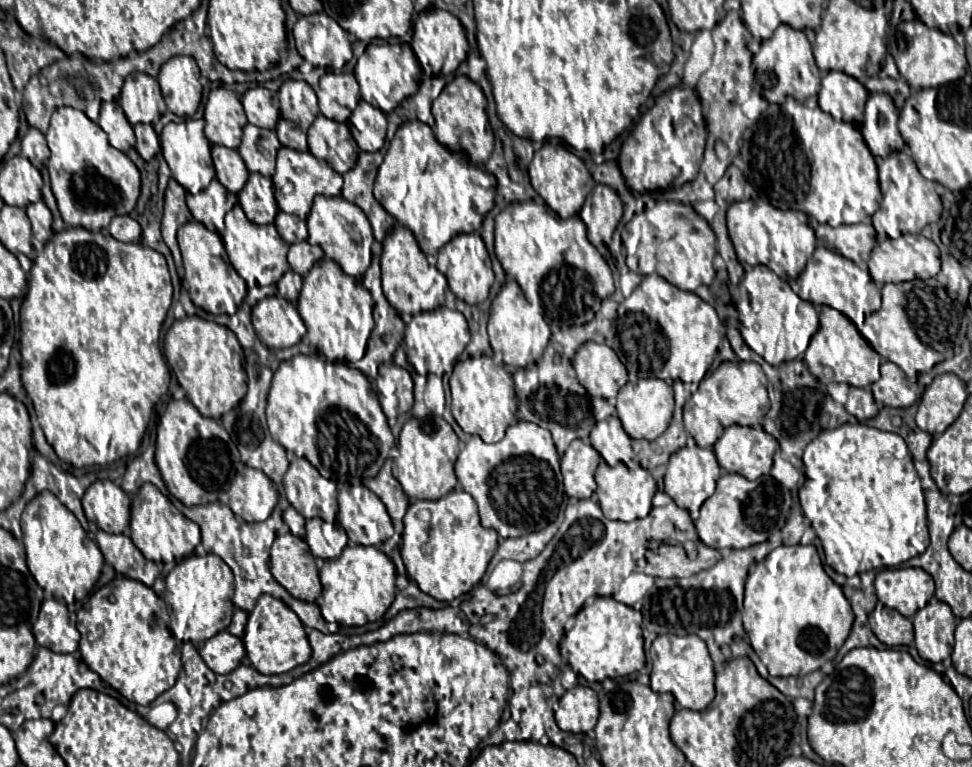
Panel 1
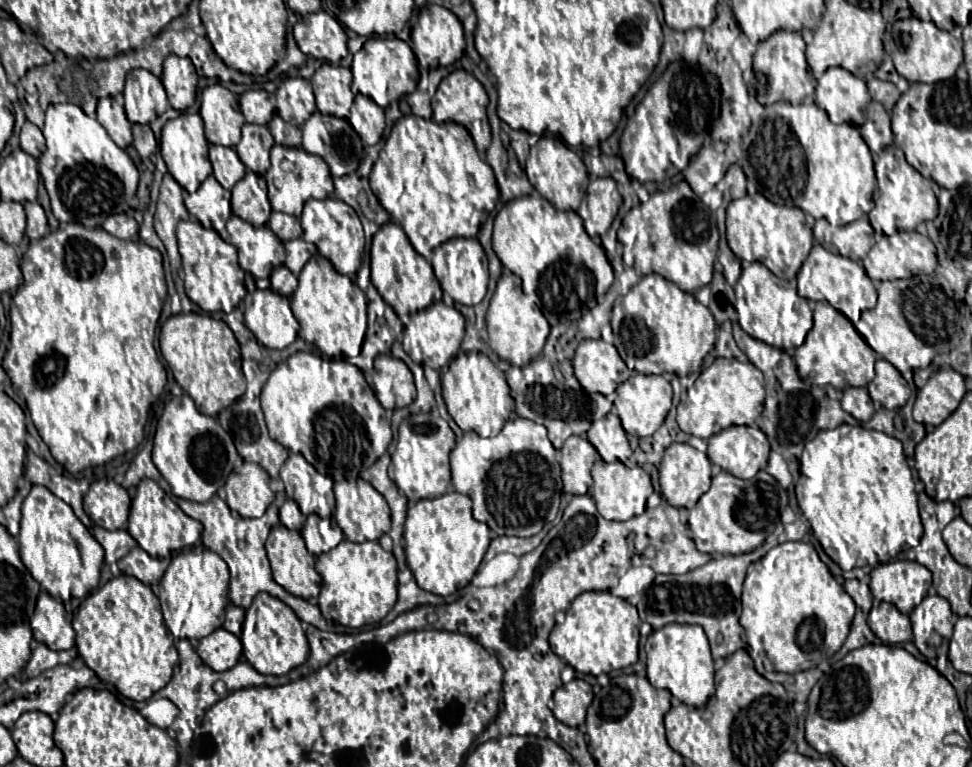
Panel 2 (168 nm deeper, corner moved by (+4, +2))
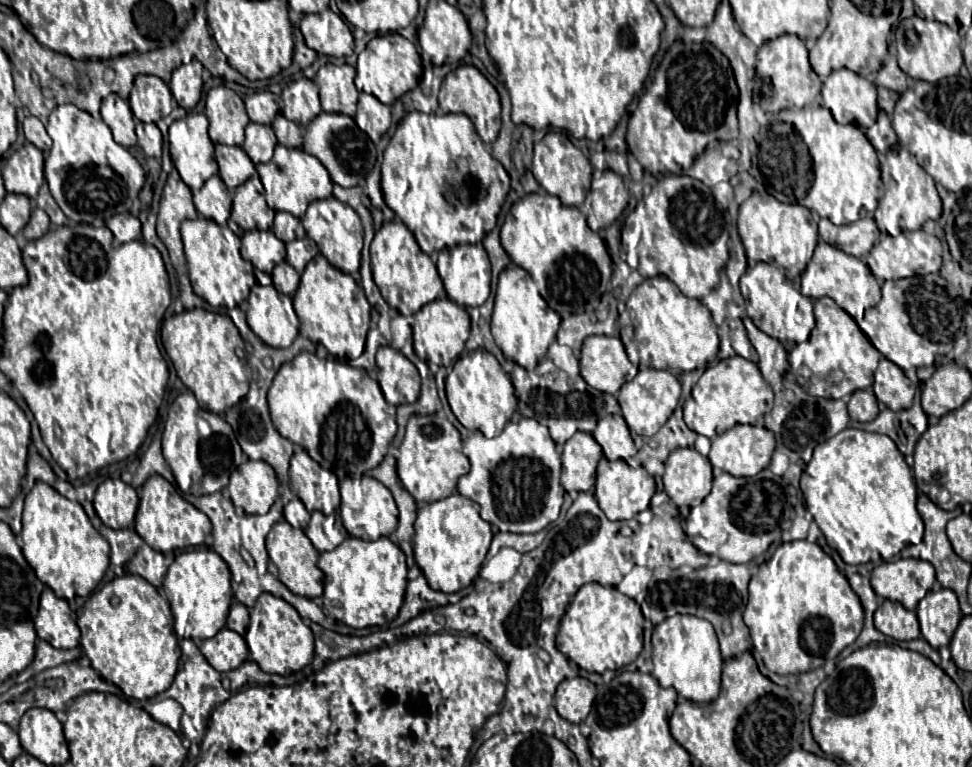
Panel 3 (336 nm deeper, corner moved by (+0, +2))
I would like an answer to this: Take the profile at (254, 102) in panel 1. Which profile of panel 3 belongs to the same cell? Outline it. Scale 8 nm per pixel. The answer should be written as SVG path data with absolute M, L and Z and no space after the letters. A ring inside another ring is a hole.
M270 91L252 93L250 97L244 99L244 103L246 103L246 111L248 111L250 121L260 123L260 125L270 125L280 111L280 105L276 103L276 99Z

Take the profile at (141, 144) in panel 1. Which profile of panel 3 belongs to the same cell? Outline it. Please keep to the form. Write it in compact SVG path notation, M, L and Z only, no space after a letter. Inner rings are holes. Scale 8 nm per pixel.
M138 123L136 127L138 145L144 149L148 157L160 157L162 155L162 133L154 123Z

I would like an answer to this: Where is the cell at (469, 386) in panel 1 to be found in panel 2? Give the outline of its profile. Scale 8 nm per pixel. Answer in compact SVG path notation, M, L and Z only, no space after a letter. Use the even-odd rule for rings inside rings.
M460 351L452 359L448 371L443 375L441 386L448 413L462 431L476 431L480 437L494 437L502 431L504 423L509 420L512 411L514 411L514 399L510 397L510 387L506 383L504 373L484 353L476 353L476 351L464 353L464 351Z

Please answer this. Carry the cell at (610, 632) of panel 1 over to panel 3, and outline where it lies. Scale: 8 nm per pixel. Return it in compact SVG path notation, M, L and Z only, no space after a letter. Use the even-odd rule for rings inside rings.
M588 583L576 593L574 601L566 611L560 623L560 631L556 635L556 647L584 671L616 671L632 663L640 655L642 623L644 617L634 599L622 595L614 587Z

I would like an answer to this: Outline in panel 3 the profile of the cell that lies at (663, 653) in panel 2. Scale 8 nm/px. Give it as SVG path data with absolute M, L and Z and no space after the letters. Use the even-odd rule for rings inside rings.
M674 615L654 627L652 633L652 676L662 687L674 687L678 695L708 703L720 693L722 659L714 627L706 619L694 615Z

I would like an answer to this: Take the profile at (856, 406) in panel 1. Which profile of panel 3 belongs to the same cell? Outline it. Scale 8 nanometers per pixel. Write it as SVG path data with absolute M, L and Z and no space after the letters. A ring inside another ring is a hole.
M872 387L854 391L850 401L848 401L848 413L854 421L870 421L878 415L878 401L874 397Z

